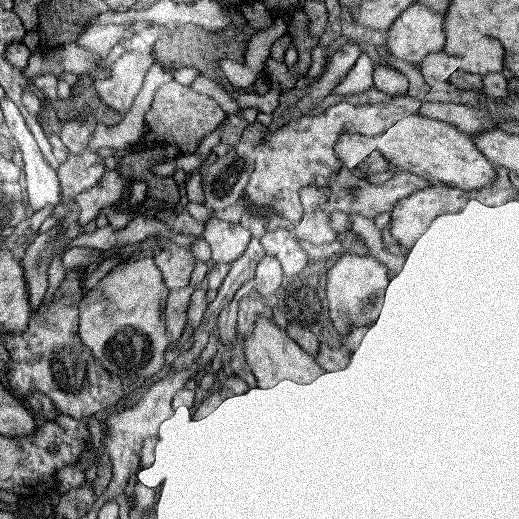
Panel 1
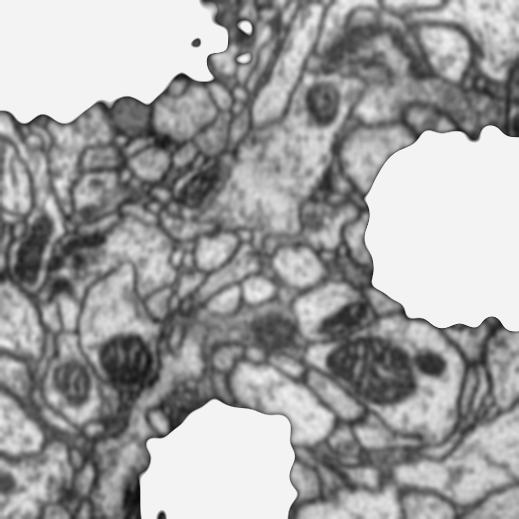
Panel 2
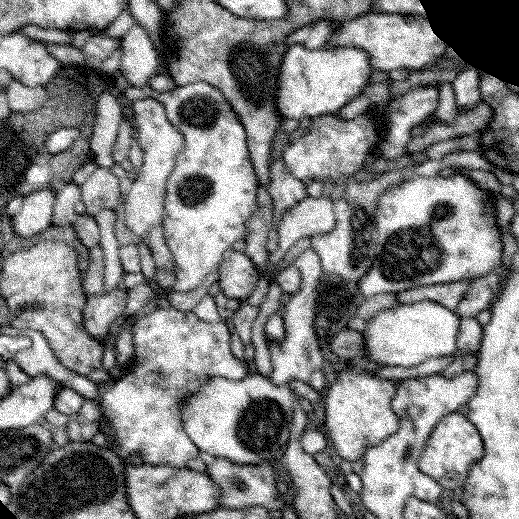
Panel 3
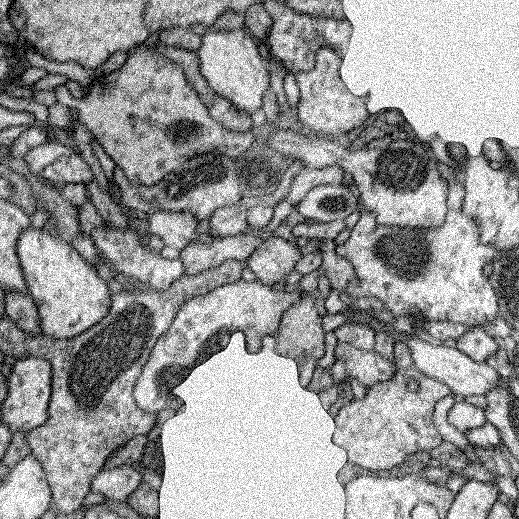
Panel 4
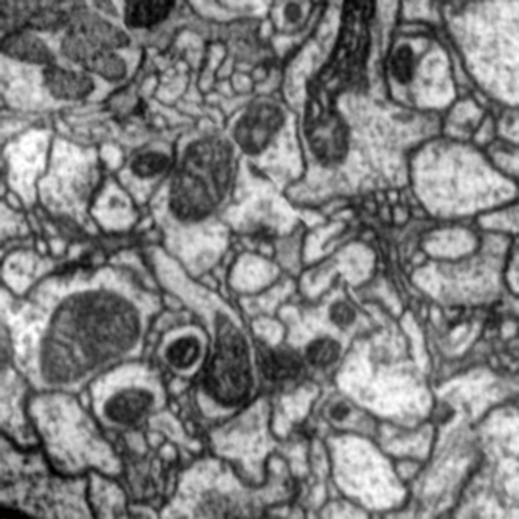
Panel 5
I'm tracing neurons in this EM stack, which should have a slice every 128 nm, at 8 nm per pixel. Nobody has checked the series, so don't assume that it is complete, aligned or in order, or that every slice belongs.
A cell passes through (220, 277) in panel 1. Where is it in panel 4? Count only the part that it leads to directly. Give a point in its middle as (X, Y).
(320, 231)

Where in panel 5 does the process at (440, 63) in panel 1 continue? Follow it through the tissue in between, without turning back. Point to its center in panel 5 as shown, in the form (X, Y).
(419, 72)

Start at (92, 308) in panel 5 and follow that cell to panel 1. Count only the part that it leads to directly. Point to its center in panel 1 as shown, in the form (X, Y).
(178, 264)

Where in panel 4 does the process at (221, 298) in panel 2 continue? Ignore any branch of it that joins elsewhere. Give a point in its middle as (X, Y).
(317, 204)

